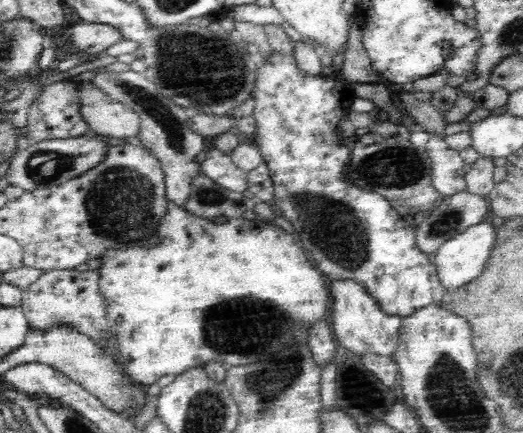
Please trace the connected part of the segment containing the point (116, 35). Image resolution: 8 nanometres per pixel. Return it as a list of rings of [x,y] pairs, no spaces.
[[[84,21],[83,24],[76,24],[70,28],[74,47],[89,55],[101,55],[106,48],[125,39],[122,32],[106,24],[92,24]]]

